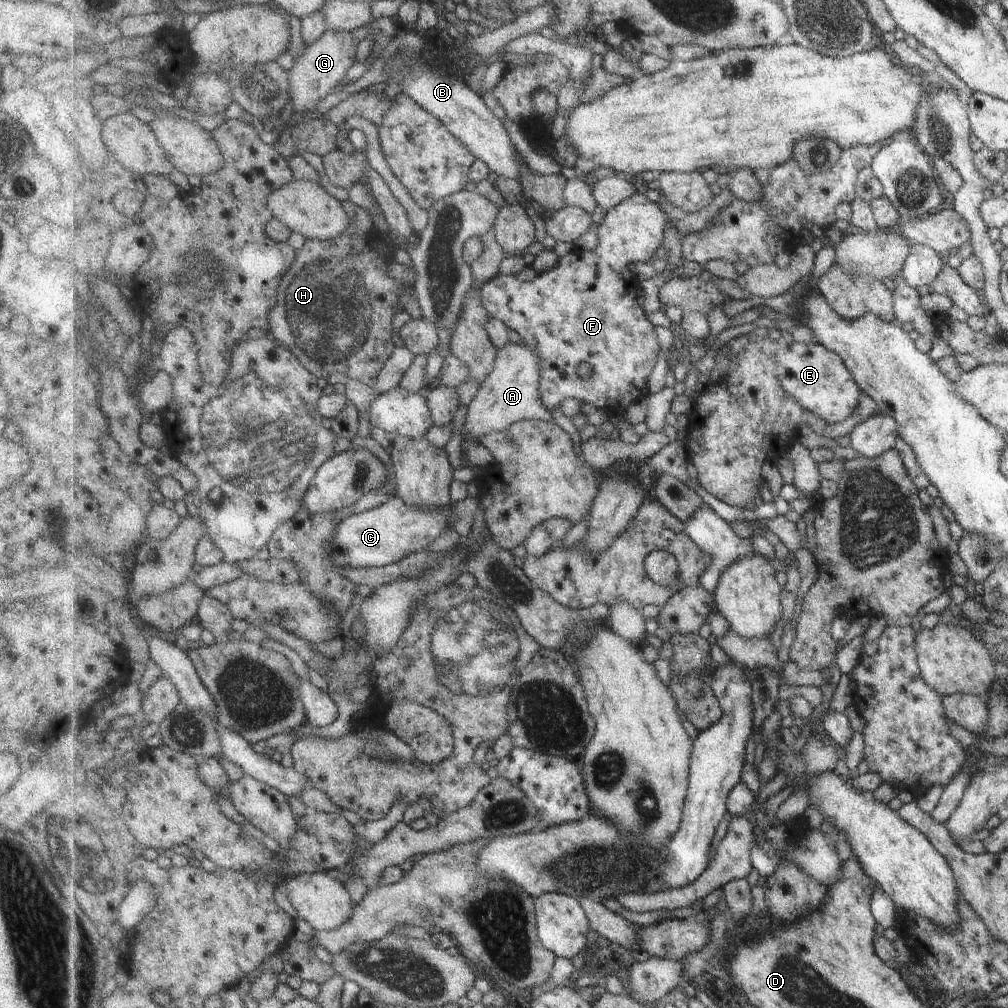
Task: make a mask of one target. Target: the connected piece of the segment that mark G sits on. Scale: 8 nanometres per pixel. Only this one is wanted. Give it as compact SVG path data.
M328 29L317 43L307 46L305 53L296 58L291 70L291 96L294 112L310 112L330 94L334 93L340 82L348 76L350 68L356 64L360 41L354 38L352 31Z

